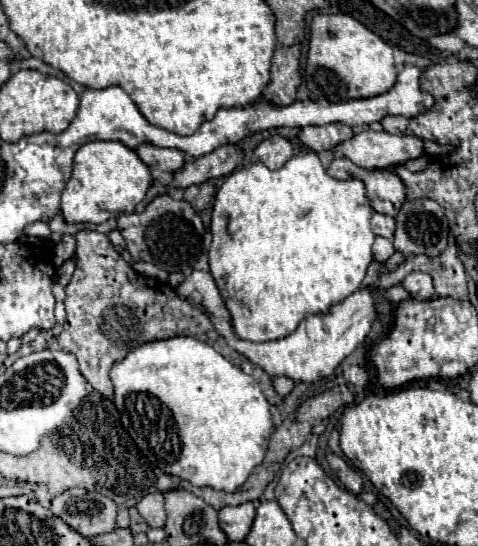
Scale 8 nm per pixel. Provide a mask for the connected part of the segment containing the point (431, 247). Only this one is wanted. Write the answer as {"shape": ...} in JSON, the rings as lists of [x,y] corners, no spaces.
{"shape":[[[429,198],[421,200],[407,200],[399,214],[395,216],[397,230],[395,230],[395,250],[401,254],[427,254],[427,256],[437,256],[447,248],[449,240],[449,226],[443,208]]]}

